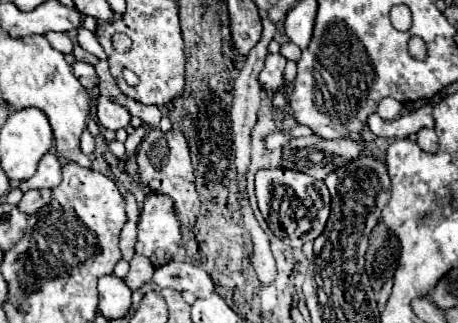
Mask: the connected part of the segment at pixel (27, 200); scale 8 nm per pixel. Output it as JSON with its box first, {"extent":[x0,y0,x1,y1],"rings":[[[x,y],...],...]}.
{"extent":[19,189,51,215],"rings":[[[41,189],[41,191],[27,191],[23,193],[23,199],[19,201],[19,211],[25,215],[35,215],[41,207],[45,207],[51,199],[51,191],[49,189]]]}

